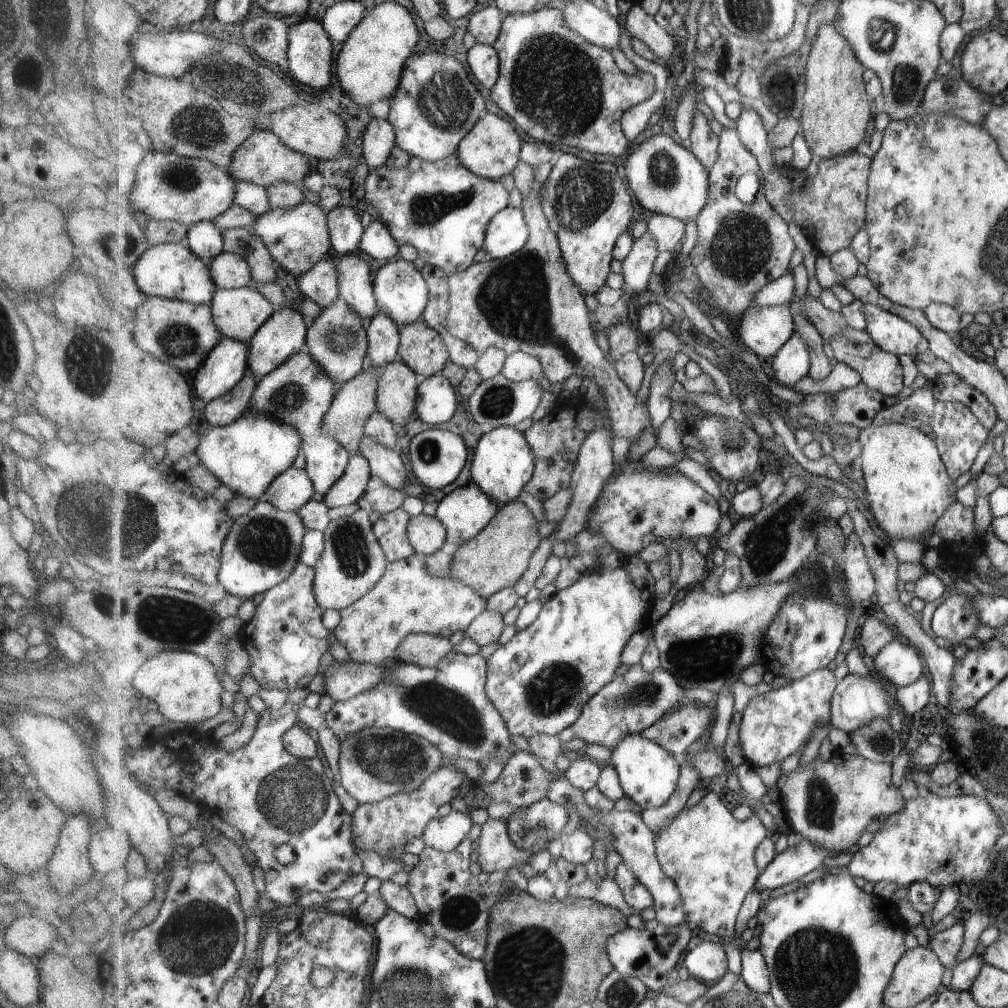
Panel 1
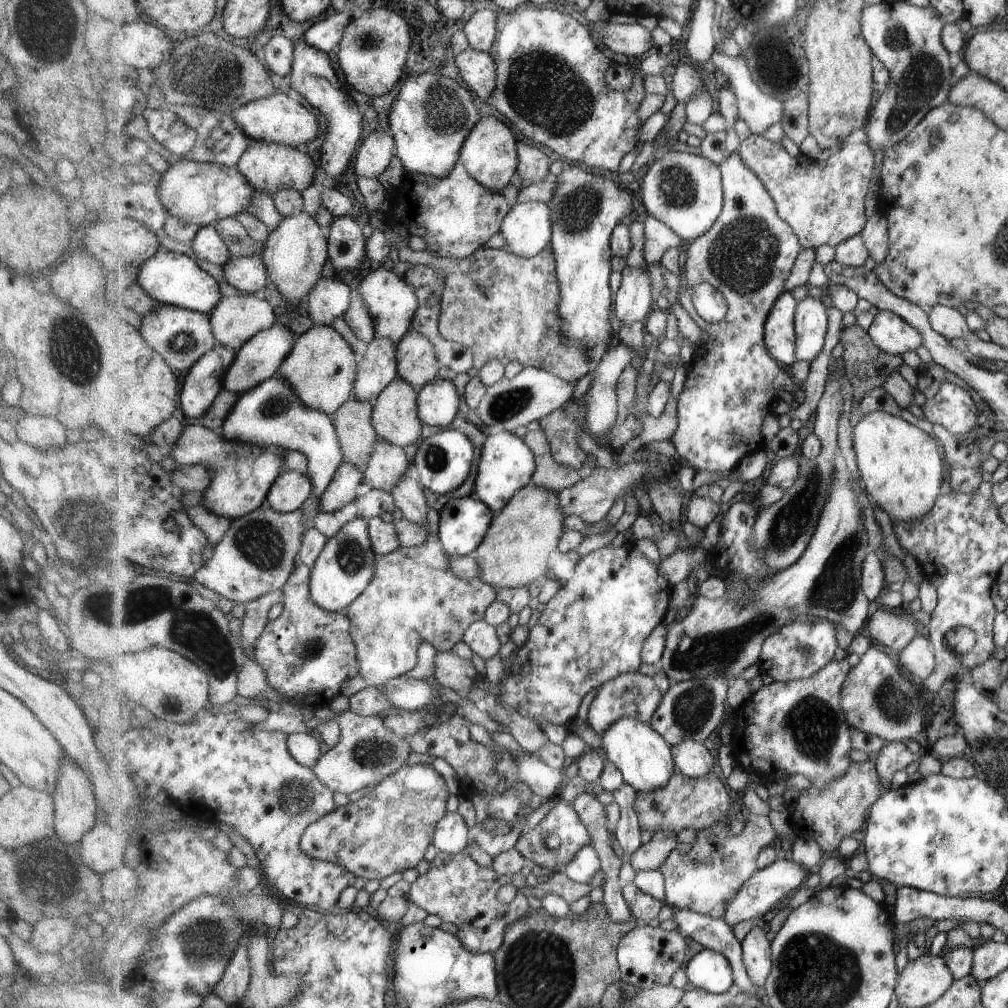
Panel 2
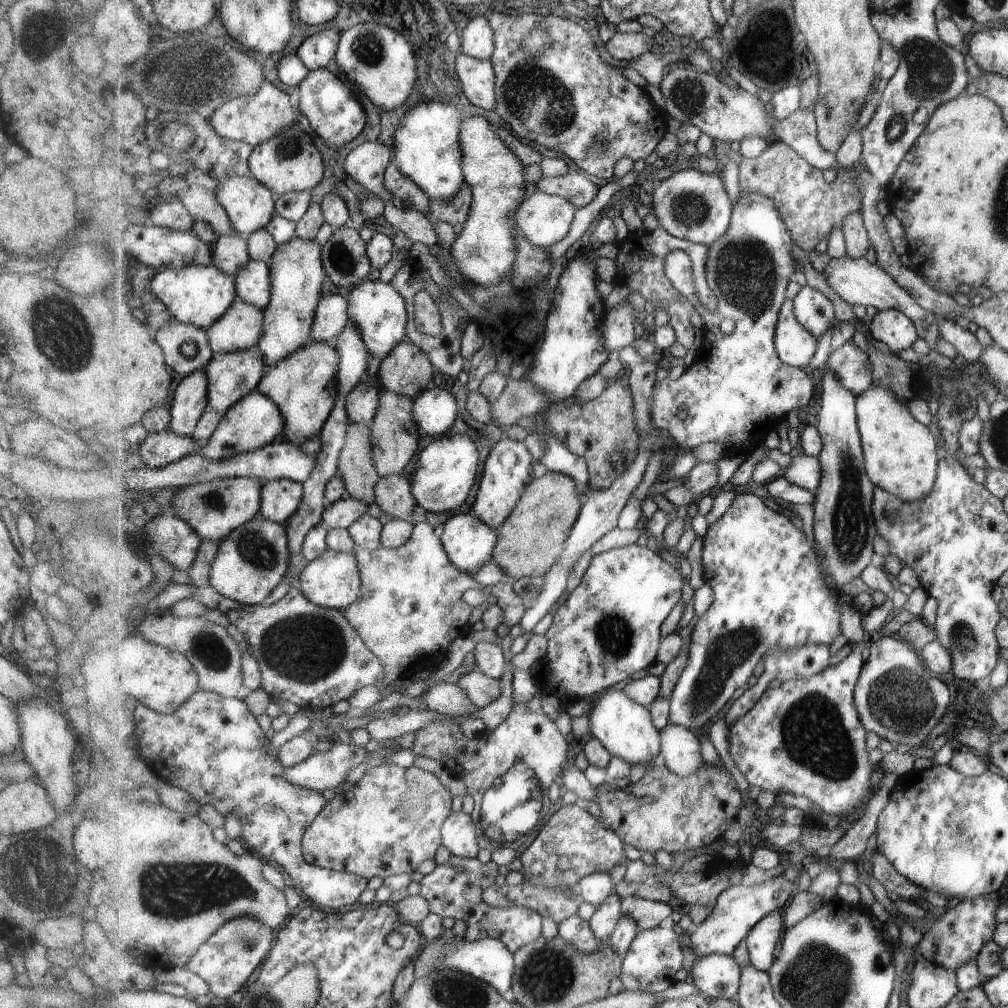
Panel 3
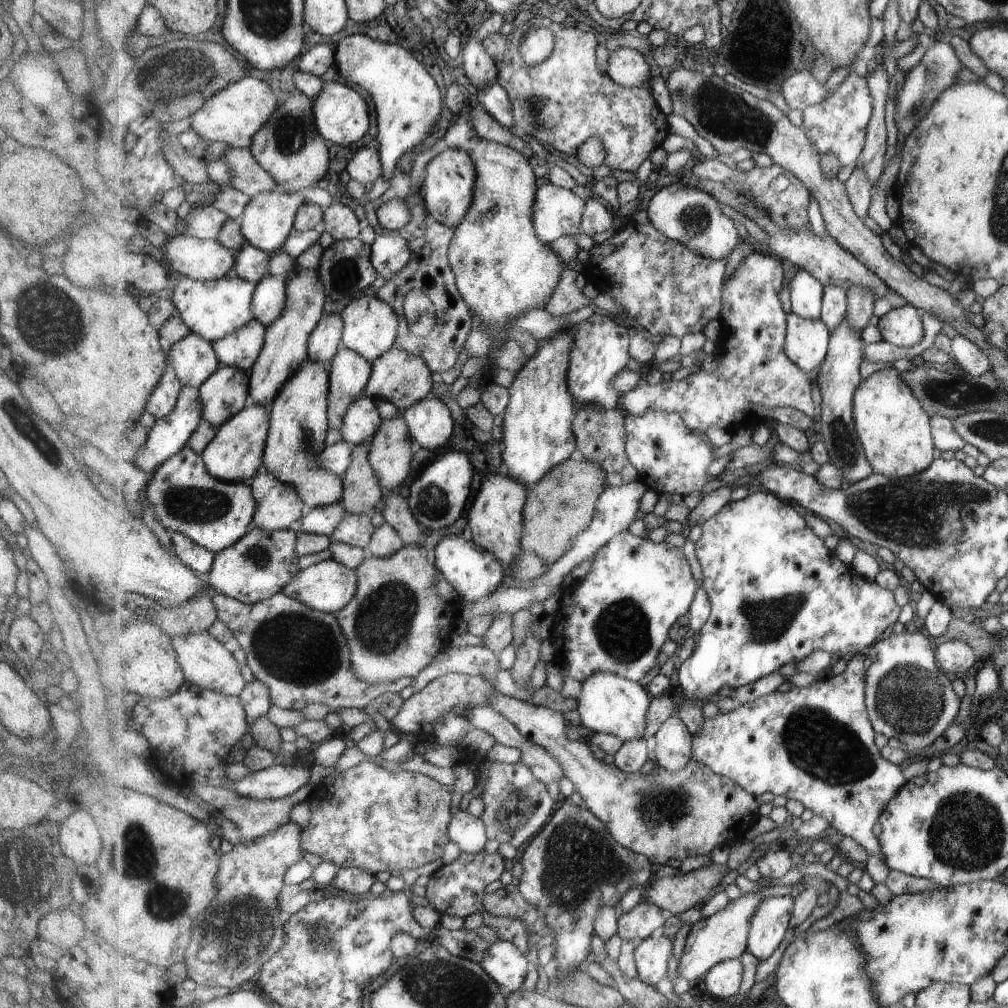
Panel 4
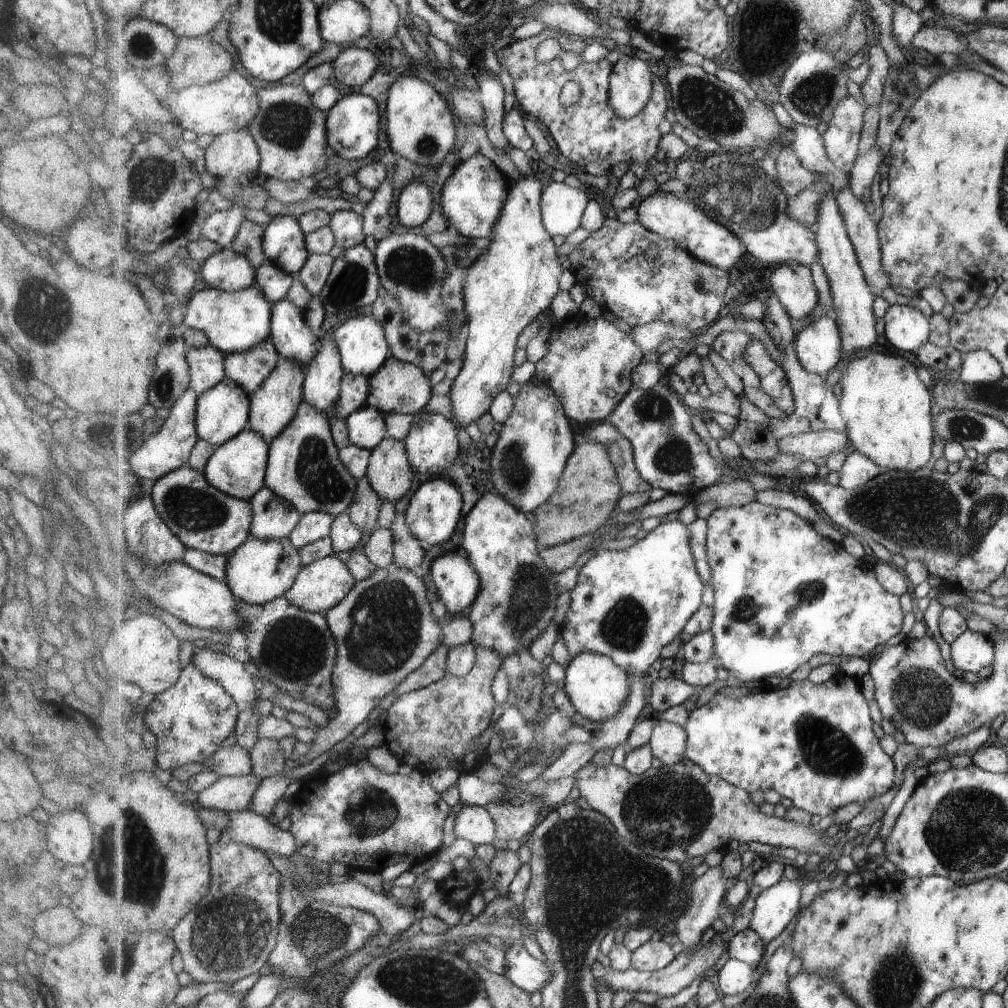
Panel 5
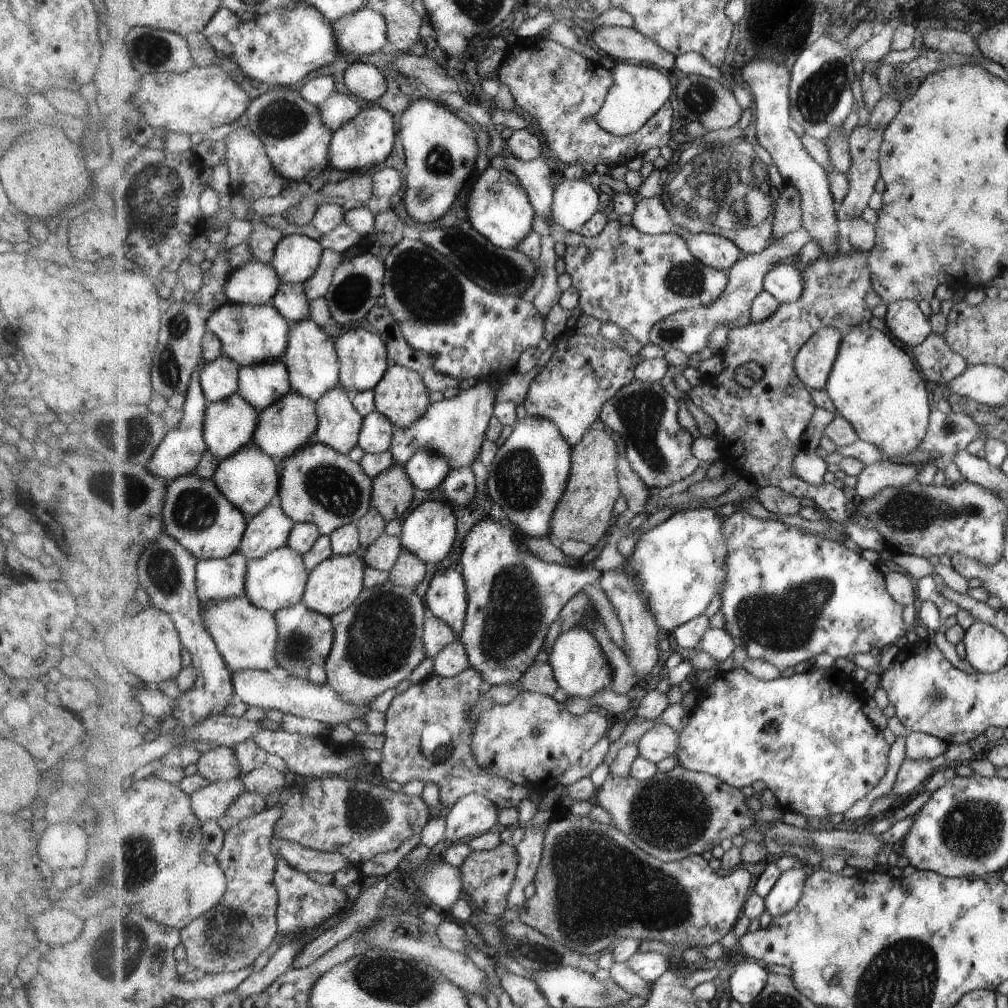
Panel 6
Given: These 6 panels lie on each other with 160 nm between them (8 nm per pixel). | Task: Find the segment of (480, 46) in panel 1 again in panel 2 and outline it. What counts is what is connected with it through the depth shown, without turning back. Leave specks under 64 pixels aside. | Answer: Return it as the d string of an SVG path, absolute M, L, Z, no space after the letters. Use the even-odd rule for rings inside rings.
M472 46L465 52L455 56L456 66L464 80L479 98L489 100L496 89L497 65L491 53L475 50Z

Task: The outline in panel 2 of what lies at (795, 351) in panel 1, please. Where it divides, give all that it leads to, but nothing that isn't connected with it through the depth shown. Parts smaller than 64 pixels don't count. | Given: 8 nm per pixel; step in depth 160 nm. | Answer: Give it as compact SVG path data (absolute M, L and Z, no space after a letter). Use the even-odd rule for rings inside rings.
M807 295L799 301L795 324L798 334L798 361L813 362L823 352L829 326L827 308L821 299Z

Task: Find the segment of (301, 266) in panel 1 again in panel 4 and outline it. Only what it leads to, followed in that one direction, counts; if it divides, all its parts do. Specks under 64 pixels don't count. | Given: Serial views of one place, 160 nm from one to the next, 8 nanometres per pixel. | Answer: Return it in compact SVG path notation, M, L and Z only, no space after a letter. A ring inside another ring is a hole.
M303 269L286 282L287 300L283 312L268 324L266 346L250 375L251 403L267 408L277 400L291 376L306 362L311 333L318 327L325 312L326 285L316 270Z

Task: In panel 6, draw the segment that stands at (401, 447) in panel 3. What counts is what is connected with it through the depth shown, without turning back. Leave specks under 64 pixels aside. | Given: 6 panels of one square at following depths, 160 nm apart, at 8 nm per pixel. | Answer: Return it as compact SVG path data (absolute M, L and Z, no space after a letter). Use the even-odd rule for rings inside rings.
M401 462L372 479L372 506L386 517L387 522L399 519L411 508L415 498L415 485Z

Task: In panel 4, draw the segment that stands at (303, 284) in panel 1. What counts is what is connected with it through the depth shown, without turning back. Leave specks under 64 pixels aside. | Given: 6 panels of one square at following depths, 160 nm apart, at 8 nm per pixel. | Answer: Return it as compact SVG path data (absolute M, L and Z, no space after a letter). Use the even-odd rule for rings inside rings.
M324 312L318 327L311 333L308 354L317 360L325 361L331 369L331 361L344 346L342 336L344 320L342 313Z

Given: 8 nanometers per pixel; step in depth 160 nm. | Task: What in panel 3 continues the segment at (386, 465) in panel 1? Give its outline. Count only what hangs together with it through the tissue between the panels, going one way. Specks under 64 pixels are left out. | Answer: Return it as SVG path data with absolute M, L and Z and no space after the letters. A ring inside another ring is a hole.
M430 522L417 523L413 536L402 547L390 549L382 546L374 551L358 549L356 552L362 572L362 595L348 606L344 614L385 670L385 676L380 681L381 691L394 680L425 671L441 661L445 662L453 641L472 634L477 628L469 620L473 607L463 596L471 589L483 589L484 585L474 581L451 562L441 537L435 534L433 528Z

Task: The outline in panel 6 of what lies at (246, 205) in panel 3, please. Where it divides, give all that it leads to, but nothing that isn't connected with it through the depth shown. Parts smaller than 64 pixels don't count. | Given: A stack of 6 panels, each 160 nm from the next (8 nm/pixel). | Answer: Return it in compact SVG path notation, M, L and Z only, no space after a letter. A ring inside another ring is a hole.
M285 235L275 247L272 267L282 281L304 284L320 268L323 245L309 236Z

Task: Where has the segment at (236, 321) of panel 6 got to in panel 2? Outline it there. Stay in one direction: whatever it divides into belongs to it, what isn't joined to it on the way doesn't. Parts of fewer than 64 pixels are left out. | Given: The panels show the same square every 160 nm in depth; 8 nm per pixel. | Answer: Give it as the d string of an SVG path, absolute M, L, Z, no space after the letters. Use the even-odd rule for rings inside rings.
M165 250L153 255L153 258L136 272L133 281L123 294L134 292L146 292L157 305L185 306L208 315L222 299L219 282L199 268L193 258L189 258L187 254Z

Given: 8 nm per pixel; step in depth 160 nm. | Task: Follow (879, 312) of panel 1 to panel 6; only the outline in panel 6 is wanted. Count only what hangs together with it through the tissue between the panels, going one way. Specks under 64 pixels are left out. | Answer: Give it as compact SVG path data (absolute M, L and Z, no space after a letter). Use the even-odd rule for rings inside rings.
M900 300L887 305L885 326L903 345L915 348L931 336L932 324L923 314L919 304L912 300Z

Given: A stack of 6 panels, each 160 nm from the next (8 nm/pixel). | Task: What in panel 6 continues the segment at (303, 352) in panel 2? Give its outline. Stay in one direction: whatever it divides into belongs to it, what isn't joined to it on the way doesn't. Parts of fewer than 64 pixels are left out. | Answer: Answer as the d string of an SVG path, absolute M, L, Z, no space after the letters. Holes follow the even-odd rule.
M319 440L302 451L278 462L281 470L281 491L278 492L283 510L296 523L315 523L323 535L339 527L359 522L372 507L374 480L360 462Z

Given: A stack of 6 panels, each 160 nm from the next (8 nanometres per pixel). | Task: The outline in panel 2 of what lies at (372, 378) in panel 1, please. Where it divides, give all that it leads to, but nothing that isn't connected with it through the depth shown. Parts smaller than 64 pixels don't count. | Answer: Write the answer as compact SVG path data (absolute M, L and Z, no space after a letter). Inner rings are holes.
M353 394L332 417L346 452L346 462L356 464L359 470L364 471L378 442L378 432L372 420L373 411L374 402L368 403Z

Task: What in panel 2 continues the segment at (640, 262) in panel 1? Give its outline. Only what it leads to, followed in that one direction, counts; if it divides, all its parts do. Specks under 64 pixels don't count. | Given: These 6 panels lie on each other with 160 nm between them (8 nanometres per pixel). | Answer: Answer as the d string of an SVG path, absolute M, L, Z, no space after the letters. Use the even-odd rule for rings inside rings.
M627 266L623 270L623 286L617 292L615 309L623 323L644 321L653 312L655 305L651 296L649 272L643 268Z

